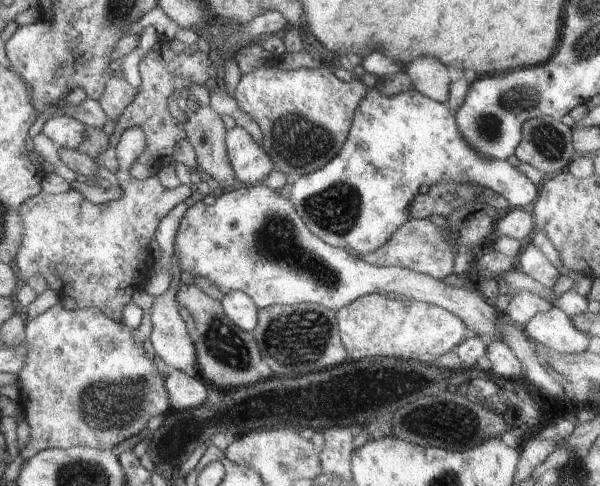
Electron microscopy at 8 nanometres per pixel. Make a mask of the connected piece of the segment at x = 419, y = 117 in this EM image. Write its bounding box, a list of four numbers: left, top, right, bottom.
[289,86,540,256]

